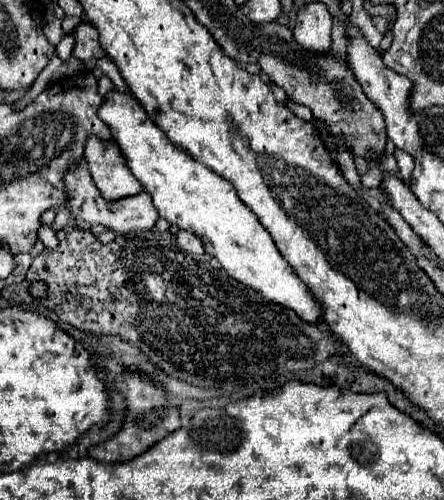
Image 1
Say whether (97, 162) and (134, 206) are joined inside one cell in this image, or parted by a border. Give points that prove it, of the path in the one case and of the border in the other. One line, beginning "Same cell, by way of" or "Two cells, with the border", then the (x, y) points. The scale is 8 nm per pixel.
Two cells, with the border (84, 162), (89, 168), (92, 180), (98, 187), (102, 198), (105, 198), (108, 202), (129, 198), (144, 191)

